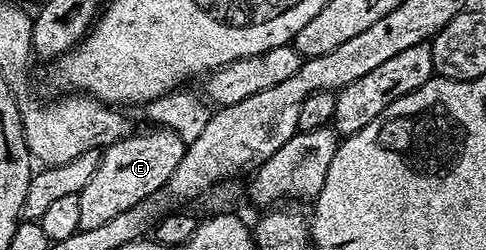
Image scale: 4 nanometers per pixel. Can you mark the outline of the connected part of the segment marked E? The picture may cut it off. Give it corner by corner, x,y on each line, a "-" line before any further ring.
159,126
151,131
155,132
136,131
134,135
102,149
97,170
93,178
89,178
89,186
78,195
82,231
105,226
109,218
117,218
117,214
137,206
137,202
145,197
166,189
173,170
177,170
177,162
181,162
185,145
173,128

